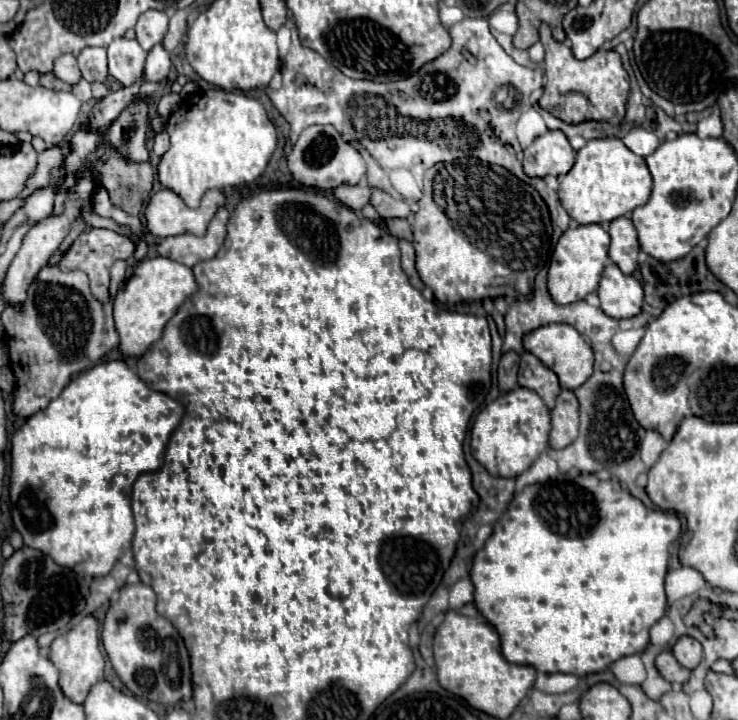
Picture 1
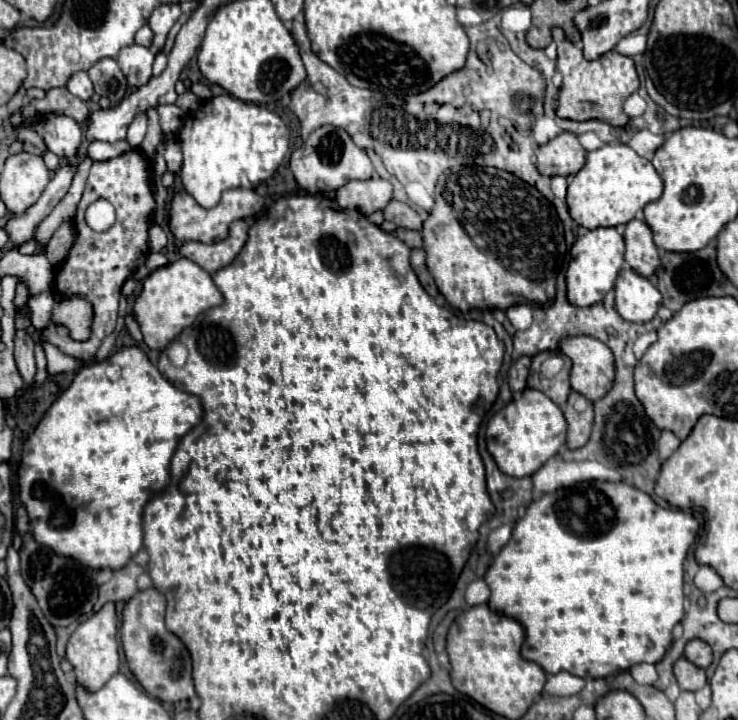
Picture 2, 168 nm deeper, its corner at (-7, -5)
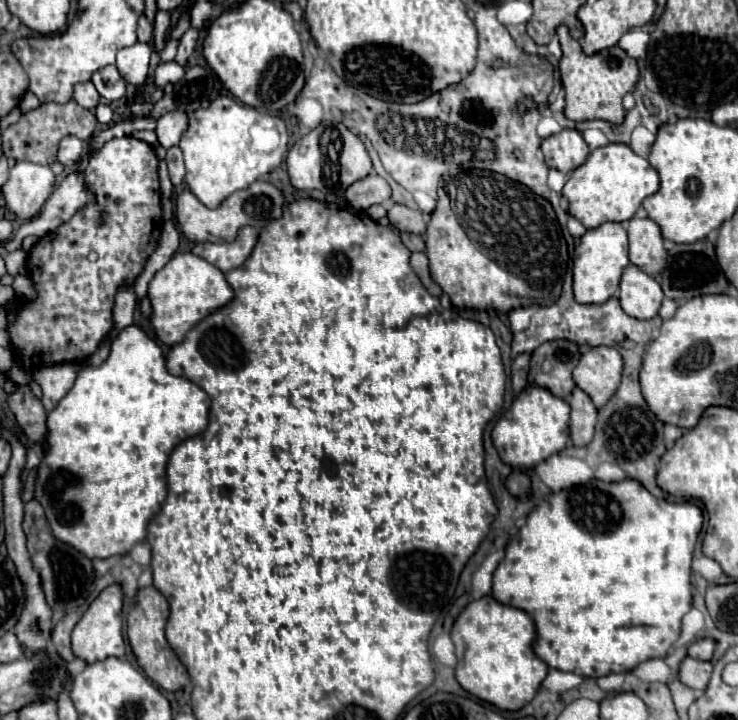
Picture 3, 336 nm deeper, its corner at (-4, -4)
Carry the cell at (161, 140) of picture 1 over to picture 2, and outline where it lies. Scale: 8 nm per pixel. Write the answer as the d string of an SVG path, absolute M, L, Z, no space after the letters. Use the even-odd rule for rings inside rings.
M170 139L162 151L164 159L166 159L166 165L168 165L168 171L170 173L178 173L180 167L182 167L182 151L180 151L180 145L176 139Z

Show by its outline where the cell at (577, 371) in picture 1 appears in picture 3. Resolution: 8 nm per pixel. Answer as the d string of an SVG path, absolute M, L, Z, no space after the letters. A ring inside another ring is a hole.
M597 346L581 354L573 370L575 384L585 390L597 408L603 408L621 384L623 358L615 348Z

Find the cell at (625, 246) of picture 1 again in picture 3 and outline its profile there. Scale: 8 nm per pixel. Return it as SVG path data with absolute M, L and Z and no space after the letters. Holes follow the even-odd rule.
M651 218L629 220L629 258L643 272L657 276L665 268L667 250L663 246L661 228Z

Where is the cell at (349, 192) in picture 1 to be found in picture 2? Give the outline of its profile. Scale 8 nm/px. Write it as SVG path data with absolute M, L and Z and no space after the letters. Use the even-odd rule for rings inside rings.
M380 177L366 181L348 181L348 185L336 191L336 203L341 209L358 211L362 215L372 215L386 207L392 199L392 185Z

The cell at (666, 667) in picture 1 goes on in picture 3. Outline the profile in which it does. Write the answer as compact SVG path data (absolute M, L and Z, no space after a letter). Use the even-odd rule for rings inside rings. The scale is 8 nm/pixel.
M687 656L679 666L679 680L683 684L687 684L689 688L705 690L709 684L711 672L713 672L711 662L703 662L703 660L695 660L695 658Z

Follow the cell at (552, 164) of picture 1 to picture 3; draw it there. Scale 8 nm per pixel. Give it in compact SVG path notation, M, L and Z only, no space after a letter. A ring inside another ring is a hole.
M561 130L549 138L543 140L541 150L545 154L545 162L549 168L555 168L559 172L573 172L577 166L581 166L589 156L589 146L583 140L579 130Z

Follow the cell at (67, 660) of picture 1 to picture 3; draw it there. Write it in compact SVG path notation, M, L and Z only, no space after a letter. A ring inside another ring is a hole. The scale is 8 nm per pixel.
M109 584L87 608L87 612L83 614L83 618L77 622L73 636L71 636L71 644L73 644L73 652L83 658L85 662L93 662L99 658L109 658L109 656L123 656L125 654L125 640L123 640L123 618L121 618L121 610L123 610L123 592L119 584Z

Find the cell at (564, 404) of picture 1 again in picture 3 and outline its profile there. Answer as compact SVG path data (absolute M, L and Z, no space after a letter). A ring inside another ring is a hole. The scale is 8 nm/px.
M575 388L569 396L571 406L571 440L575 446L587 446L593 440L597 410L591 398L581 390Z

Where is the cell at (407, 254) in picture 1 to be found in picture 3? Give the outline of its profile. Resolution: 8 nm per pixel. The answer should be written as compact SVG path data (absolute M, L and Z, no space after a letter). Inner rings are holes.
M413 252L413 254L411 254L411 268L415 270L415 274L419 276L421 284L427 288L429 294L433 294L433 296L441 296L443 290L431 280L431 276L429 276L429 268L427 268L427 256L425 256L423 252Z

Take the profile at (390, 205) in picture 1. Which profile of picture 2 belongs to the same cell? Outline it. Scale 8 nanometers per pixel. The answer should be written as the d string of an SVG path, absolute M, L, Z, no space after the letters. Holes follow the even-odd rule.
M392 199L386 207L384 207L384 219L396 223L398 227L406 227L406 229L422 229L422 217L406 203L400 203L396 199Z

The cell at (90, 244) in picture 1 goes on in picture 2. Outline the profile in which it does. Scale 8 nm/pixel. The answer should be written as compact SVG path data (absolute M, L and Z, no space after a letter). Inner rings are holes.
M132 149L130 153L124 153L120 157L114 157L104 163L94 163L86 181L86 189L82 195L82 201L78 205L78 213L74 217L76 227L76 241L66 257L66 261L56 271L56 281L52 291L62 295L84 295L92 307L94 307L94 325L92 325L92 337L86 343L76 343L68 337L68 331L56 325L48 325L42 331L42 339L56 345L60 351L64 351L70 357L76 357L80 361L90 361L102 339L110 335L118 321L118 299L120 289L126 281L126 277L144 263L148 257L148 227L150 227L150 211L154 209L154 197L152 189L148 185L152 177L152 169L148 169L148 159L138 151ZM106 199L116 209L116 223L106 231L94 231L88 227L84 213L86 209L98 201Z

